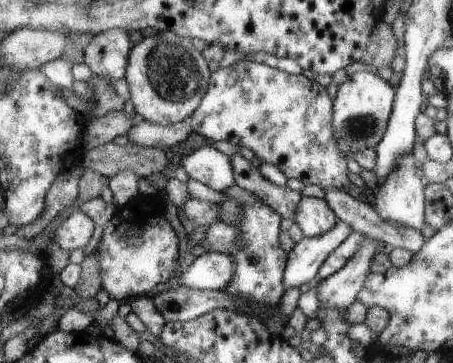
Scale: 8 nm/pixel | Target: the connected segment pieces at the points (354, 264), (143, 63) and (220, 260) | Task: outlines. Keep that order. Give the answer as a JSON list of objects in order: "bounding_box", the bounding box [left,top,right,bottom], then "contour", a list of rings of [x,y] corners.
[{"bounding_box":[315,236,377,309],"contour":[[[364,236],[358,252],[354,252],[342,270],[326,279],[315,281],[318,304],[347,309],[358,300],[358,292],[362,290],[362,284],[370,272],[370,261],[376,254],[377,242],[370,236]]]},{"bounding_box":[125,32,212,126],"contour":[[[159,32],[152,38],[136,44],[130,51],[125,72],[130,91],[129,105],[138,119],[158,126],[180,123],[187,119],[201,104],[206,94],[208,78],[212,73],[205,57],[192,45],[192,40],[172,32]]]},{"bounding_box":[177,251,234,291],"contour":[[[207,251],[196,257],[194,263],[177,284],[192,289],[208,289],[211,291],[226,290],[230,280],[234,278],[234,258],[226,253]]]}]

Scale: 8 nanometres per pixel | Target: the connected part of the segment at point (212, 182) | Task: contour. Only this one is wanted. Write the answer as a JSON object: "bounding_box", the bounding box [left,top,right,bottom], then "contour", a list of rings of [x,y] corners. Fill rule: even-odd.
{"bounding_box":[180,146,234,192],"contour":[[[204,146],[180,160],[180,167],[186,170],[190,179],[206,184],[218,192],[234,186],[234,168],[230,157],[214,146]]]}

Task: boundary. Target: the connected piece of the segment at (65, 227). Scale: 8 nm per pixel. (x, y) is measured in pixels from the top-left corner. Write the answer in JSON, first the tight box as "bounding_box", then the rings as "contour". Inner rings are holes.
{"bounding_box":[53,210,95,253],"contour":[[[74,210],[56,230],[53,244],[58,245],[67,253],[72,250],[82,250],[90,242],[94,234],[95,224],[88,214]]]}

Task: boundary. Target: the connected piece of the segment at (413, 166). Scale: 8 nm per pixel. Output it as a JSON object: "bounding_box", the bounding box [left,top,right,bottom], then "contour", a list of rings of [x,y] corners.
{"bounding_box":[374,152,428,230],"contour":[[[410,152],[398,162],[398,168],[380,184],[378,194],[374,196],[376,212],[379,212],[384,220],[390,220],[414,230],[422,230],[428,222],[425,220],[425,186],[420,178],[421,170],[418,162]]]}

